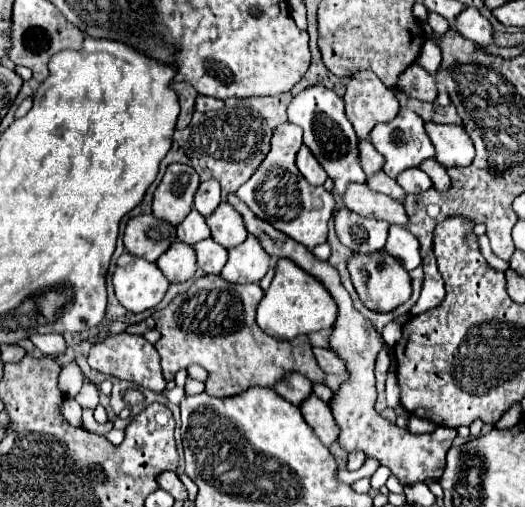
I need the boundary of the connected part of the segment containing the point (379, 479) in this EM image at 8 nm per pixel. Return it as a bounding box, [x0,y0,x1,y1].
[369,467,389,489]

